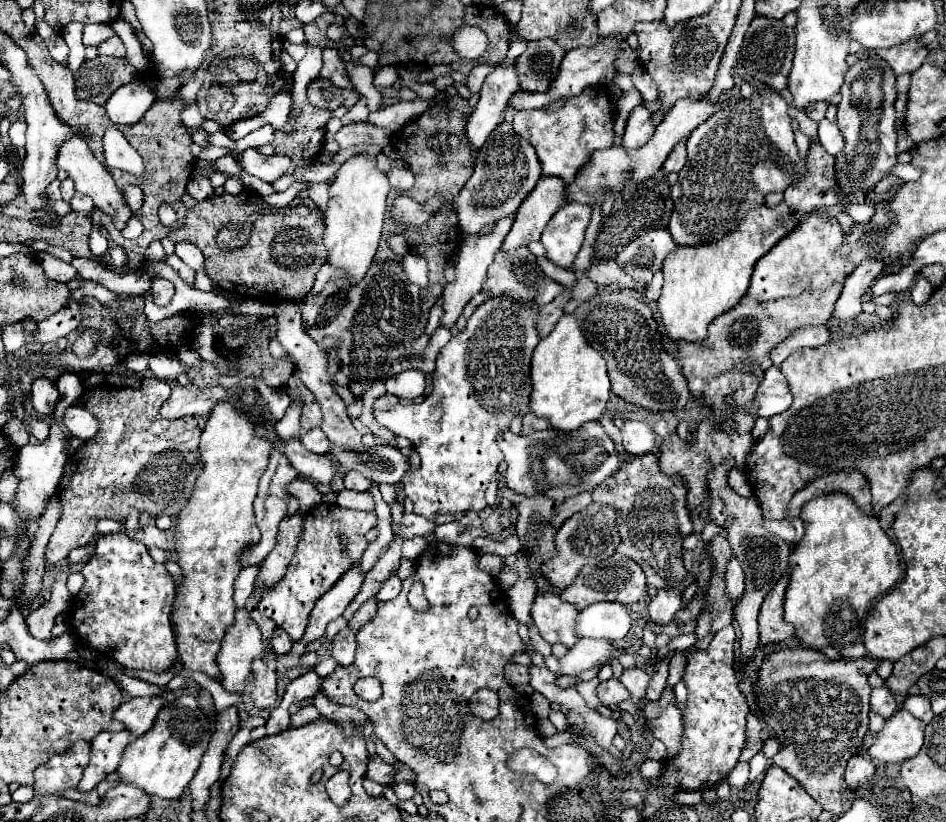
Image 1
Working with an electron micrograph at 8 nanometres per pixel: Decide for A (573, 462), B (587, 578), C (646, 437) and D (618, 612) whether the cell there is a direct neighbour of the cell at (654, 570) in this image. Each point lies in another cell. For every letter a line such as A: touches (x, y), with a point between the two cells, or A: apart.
A: touches (608, 476)
B: touches (636, 563)
C: touches (642, 454)
D: apart

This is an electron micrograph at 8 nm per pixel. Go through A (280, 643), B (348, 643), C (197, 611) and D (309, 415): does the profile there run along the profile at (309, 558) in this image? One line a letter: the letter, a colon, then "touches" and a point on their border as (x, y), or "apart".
A: touches (286, 633)
B: apart
C: apart
D: apart

